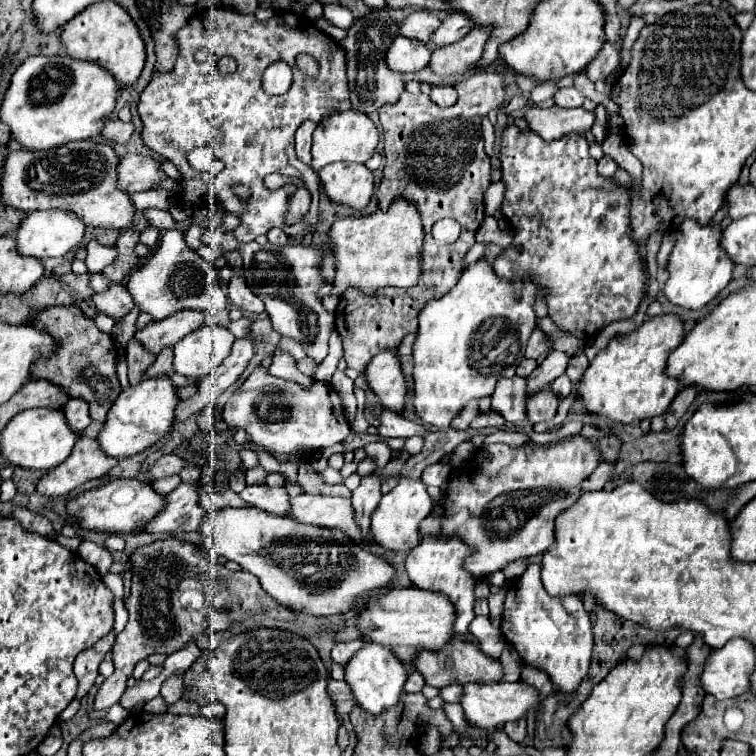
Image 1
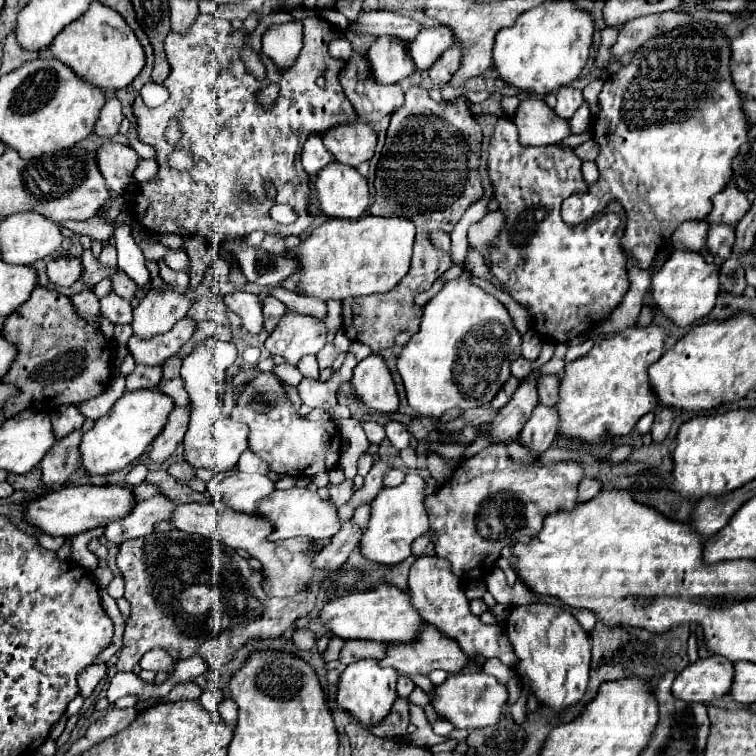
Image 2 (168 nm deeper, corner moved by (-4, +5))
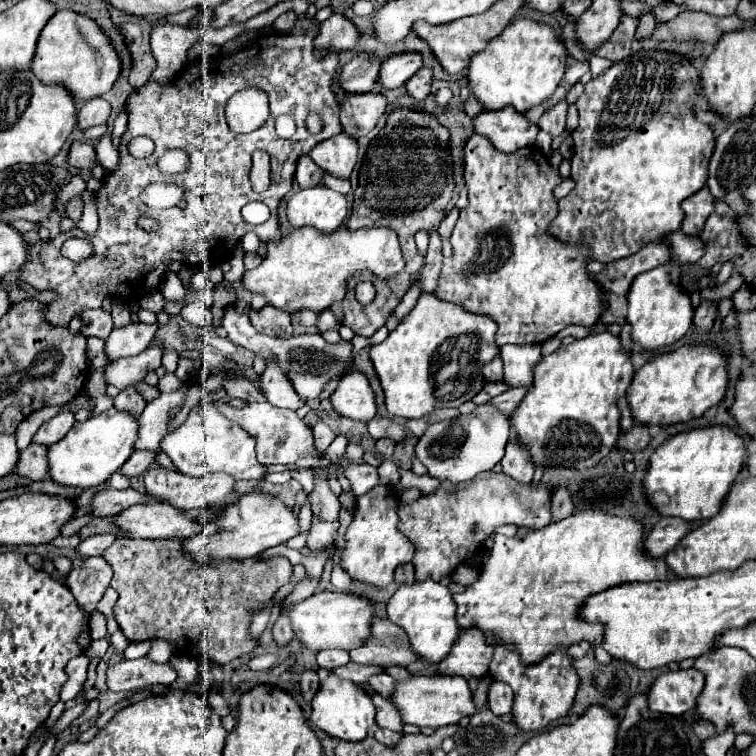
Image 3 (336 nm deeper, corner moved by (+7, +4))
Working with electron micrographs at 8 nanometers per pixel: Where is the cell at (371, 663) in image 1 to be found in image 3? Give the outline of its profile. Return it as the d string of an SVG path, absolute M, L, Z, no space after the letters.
M329 674L323 682L319 692L315 694L311 702L311 716L309 722L315 728L321 728L329 736L335 736L339 740L349 740L349 742L359 742L363 740L369 730L375 726L375 704L373 698L359 686L347 680L341 680L337 674Z

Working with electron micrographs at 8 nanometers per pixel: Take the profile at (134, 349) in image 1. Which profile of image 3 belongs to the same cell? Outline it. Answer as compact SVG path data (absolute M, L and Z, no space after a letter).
M129 386L129 388L121 390L121 392L113 398L113 404L115 404L117 408L125 408L125 410L133 412L133 416L139 418L147 402L143 400L143 396L139 394L139 390L137 390L135 386Z

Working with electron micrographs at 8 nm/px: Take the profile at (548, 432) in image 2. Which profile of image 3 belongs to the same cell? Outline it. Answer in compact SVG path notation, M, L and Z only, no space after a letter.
M515 438L507 444L501 466L503 466L503 472L507 476L515 478L517 482L527 484L533 480L535 464L533 464L533 460L529 460L529 452L525 452L525 448L521 448L521 442Z

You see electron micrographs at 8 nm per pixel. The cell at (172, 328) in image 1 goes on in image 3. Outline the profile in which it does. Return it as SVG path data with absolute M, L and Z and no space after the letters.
M151 344L149 348L145 348L145 352L137 356L115 360L105 372L107 384L115 384L119 390L123 390L131 384L141 382L149 370L157 370L161 366L161 356L163 356L163 346Z

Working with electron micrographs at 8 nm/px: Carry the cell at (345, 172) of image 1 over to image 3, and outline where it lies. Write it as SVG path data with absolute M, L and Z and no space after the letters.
M323 184L291 196L287 216L295 228L313 226L319 232L333 232L347 216L347 198Z

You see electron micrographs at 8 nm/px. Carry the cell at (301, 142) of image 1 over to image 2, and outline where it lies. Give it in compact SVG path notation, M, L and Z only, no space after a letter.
M310 135L308 141L302 147L302 165L304 165L304 171L308 175L316 175L328 163L332 163L332 155L322 145L322 137L320 135Z

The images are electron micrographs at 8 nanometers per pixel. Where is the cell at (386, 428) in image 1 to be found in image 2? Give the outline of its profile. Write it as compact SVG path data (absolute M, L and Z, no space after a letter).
M390 421L390 423L386 425L386 437L390 439L390 443L392 443L398 451L402 451L402 449L406 449L406 447L410 445L410 433L408 433L406 427L404 427L402 423L398 423L398 421Z

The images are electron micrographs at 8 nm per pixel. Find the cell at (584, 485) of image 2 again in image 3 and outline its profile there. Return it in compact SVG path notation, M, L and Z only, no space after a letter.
M557 488L553 494L553 520L563 520L573 512L573 498L569 496L569 488Z

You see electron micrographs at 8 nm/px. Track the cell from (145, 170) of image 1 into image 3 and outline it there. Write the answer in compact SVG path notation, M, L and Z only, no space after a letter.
M73 142L71 150L69 150L67 162L71 166L75 166L81 172L81 176L85 176L85 178L91 178L93 176L93 170L99 166L97 152L87 142Z

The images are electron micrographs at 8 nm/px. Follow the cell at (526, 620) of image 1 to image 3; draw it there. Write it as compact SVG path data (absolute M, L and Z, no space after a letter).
M499 644L499 648L495 648L495 652L493 652L493 660L489 664L489 674L493 676L493 680L501 680L513 688L515 724L525 732L541 730L549 722L563 718L569 712L573 698L577 694L577 686L579 686L577 670L573 668L567 648L553 650L553 654L545 656L537 664L523 664L515 648L511 648L507 644Z

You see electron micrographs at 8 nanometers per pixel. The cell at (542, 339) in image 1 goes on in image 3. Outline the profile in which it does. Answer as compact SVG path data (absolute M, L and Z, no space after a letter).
M507 344L501 348L501 358L503 358L503 380L509 386L531 386L533 384L533 368L541 360L541 346L531 344L531 346L515 346Z

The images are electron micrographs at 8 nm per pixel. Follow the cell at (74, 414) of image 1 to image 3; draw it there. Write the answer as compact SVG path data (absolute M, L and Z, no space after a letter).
M63 410L61 414L53 416L49 422L41 424L41 428L35 432L33 436L33 442L37 444L45 444L45 446L51 446L55 444L57 440L65 438L65 434L71 430L75 418L73 418L73 412L69 410Z

